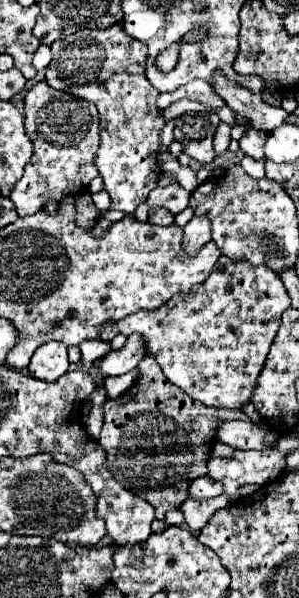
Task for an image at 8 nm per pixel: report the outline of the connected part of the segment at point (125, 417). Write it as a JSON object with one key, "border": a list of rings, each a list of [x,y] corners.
{"border":[[[144,357],[138,365],[140,379],[128,389],[128,393],[122,393],[118,399],[108,399],[104,409],[104,427],[100,435],[100,445],[104,447],[108,455],[108,469],[112,471],[114,479],[124,485],[128,491],[140,495],[156,509],[156,519],[152,523],[154,533],[162,533],[168,525],[164,521],[168,511],[178,509],[186,499],[186,487],[194,477],[206,475],[206,461],[210,455],[210,443],[216,437],[216,427],[220,421],[228,419],[242,419],[248,421],[248,415],[238,409],[214,409],[200,405],[198,401],[190,399],[180,387],[172,385],[162,369],[156,365],[152,357]]]}

